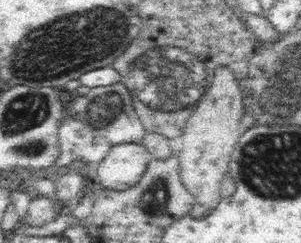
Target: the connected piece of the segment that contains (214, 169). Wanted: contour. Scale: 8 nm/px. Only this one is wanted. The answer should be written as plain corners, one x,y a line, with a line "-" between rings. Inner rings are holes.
216,66
210,74
205,94
202,94
190,119
187,120
181,136
180,152
178,152
180,177
187,191
196,197
197,203
214,209
222,199
220,181
222,175
228,172
226,169
230,157
244,133
240,121
248,110
249,108
242,102
242,90
238,86
238,79
234,76
234,72
228,66

